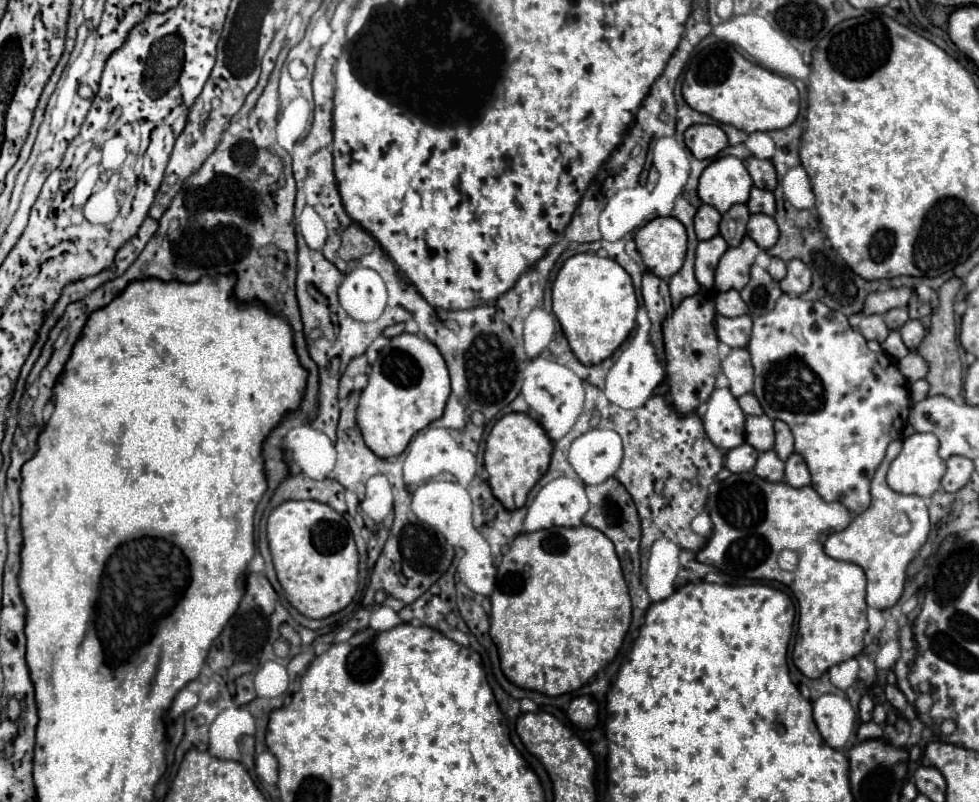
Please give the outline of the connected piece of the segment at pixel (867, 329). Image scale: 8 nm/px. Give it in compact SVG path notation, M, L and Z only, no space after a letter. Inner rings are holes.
M867 315L867 317L863 317L863 321L859 325L859 331L863 333L863 337L875 339L879 343L883 343L887 339L887 335L889 335L889 329L887 329L887 325L885 325L881 315Z

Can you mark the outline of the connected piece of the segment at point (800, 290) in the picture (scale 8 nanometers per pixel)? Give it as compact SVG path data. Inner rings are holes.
M791 259L787 263L787 277L781 281L781 289L785 293L803 295L803 293L809 291L809 287L811 287L811 271L809 271L809 267L799 259Z

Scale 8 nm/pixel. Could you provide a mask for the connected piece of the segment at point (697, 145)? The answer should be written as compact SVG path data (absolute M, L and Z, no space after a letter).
M691 125L685 131L685 143L697 159L711 159L727 147L727 135L719 125Z

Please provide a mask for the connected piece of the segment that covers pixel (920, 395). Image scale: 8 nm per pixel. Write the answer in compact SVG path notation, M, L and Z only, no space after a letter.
M925 379L911 383L911 401L923 401L927 393L929 393L929 383Z

